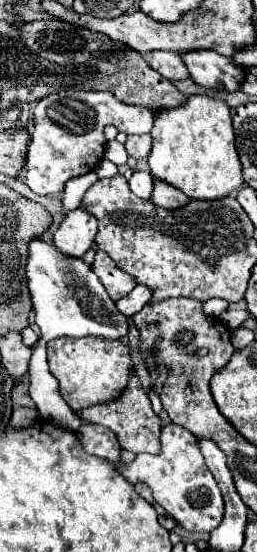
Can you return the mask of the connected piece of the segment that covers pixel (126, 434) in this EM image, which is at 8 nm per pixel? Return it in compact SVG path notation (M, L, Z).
M138 376L130 378L130 382L126 386L126 392L120 394L118 400L114 400L110 404L90 406L90 408L78 412L78 416L82 420L86 420L86 422L96 422L96 424L102 424L102 426L110 428L118 436L118 442L120 442L120 446L124 450L130 450L130 452L148 452L148 454L158 454L160 452L160 430L162 430L162 422L154 414L154 410L150 406L150 400L148 400L148 394L140 386Z

